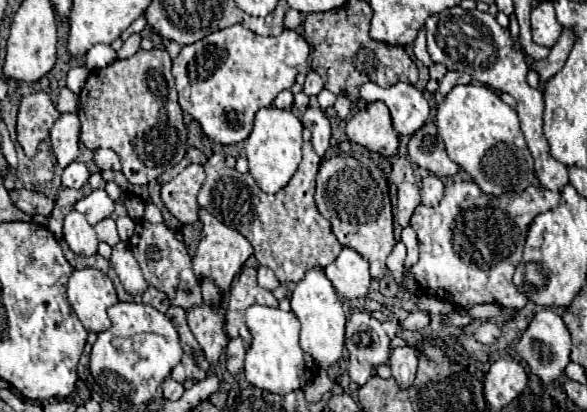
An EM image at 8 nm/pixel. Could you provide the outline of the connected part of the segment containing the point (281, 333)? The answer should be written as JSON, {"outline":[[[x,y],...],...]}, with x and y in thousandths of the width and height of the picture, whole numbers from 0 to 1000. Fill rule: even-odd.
{"outline":[[[433,740],[419,750],[419,789],[426,794],[426,808],[429,808],[429,837],[419,857],[419,881],[416,881],[419,920],[433,939],[443,939],[474,959],[518,944],[521,930],[538,905],[538,881],[521,852],[514,852],[508,833],[511,779],[504,774],[504,765],[497,755],[484,760],[480,750]]]}

